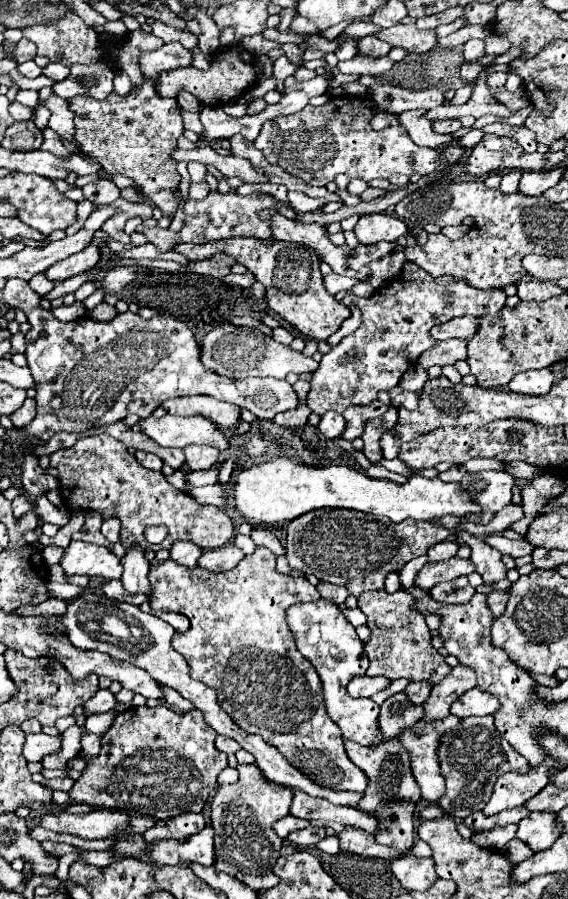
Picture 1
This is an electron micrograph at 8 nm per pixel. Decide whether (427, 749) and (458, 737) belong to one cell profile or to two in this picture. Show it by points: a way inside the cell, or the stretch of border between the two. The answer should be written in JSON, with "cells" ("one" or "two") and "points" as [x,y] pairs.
{"cells":"two","points":[[446,785],[445,777],[441,774],[441,765],[438,759],[441,736],[448,732],[448,728],[457,727],[457,724],[460,724],[462,719]]}

